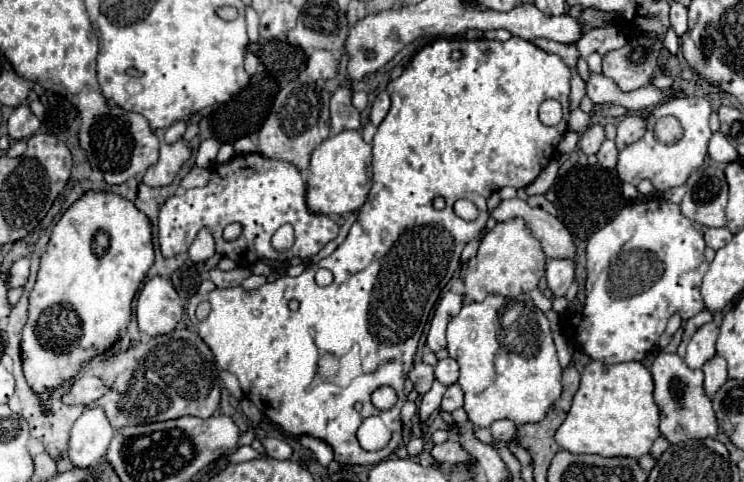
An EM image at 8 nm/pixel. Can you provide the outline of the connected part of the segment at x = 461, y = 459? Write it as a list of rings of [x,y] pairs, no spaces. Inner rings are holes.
[[[447,440],[443,444],[435,444],[431,448],[431,456],[437,462],[447,462],[447,464],[471,464],[475,462],[473,456],[469,456],[469,452],[457,442],[457,440]]]

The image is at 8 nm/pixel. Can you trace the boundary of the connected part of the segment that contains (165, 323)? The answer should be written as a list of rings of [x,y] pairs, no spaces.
[[[153,276],[145,282],[137,298],[139,330],[149,336],[169,334],[183,316],[179,294],[171,280]]]

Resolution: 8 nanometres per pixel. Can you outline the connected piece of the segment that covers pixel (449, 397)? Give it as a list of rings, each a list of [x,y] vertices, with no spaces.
[[[459,384],[449,386],[447,392],[445,392],[445,396],[443,396],[441,410],[445,410],[445,412],[453,412],[453,410],[461,408],[461,406],[463,406],[463,396],[465,396],[465,394],[463,394],[463,390],[461,390]]]

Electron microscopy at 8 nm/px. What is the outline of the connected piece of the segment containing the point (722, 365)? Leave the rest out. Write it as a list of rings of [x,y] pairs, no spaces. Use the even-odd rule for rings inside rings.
[[[713,356],[709,362],[703,364],[703,374],[705,374],[705,394],[711,398],[727,380],[727,362],[721,356]]]

